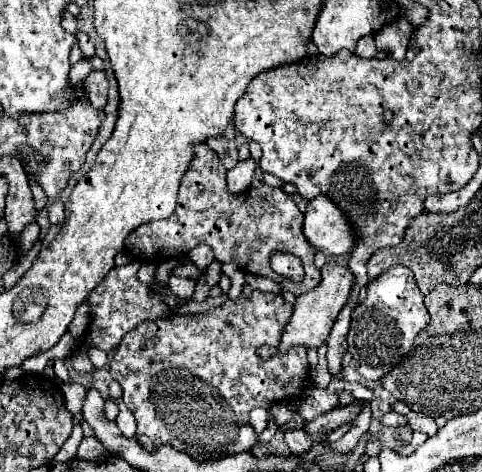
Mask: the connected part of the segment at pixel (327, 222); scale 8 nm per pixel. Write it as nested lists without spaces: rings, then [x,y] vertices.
[[[316,196],[308,202],[304,236],[324,254],[348,254],[352,252],[352,244],[356,244],[356,236],[352,236],[352,226],[344,220],[344,212],[340,212],[328,196]]]

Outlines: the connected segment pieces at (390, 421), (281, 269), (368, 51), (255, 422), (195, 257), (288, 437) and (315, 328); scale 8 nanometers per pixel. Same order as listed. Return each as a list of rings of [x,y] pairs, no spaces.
[[[388,412],[382,416],[382,424],[384,426],[394,426],[394,428],[400,428],[400,426],[408,426],[408,418],[404,414],[396,414],[396,412]]]
[[[274,254],[272,256],[272,270],[288,280],[302,280],[304,270],[302,270],[302,262],[300,258],[292,256],[292,254]]]
[[[364,36],[362,40],[360,40],[360,44],[356,46],[356,50],[354,50],[354,54],[356,56],[360,56],[360,58],[374,58],[376,56],[376,46],[374,46],[374,38],[372,36]]]
[[[254,408],[254,410],[250,412],[250,426],[254,428],[256,434],[260,434],[260,432],[266,428],[268,418],[270,418],[270,414],[268,414],[266,408]]]
[[[196,246],[190,254],[188,254],[188,258],[196,264],[196,266],[200,266],[200,268],[208,268],[212,262],[214,262],[214,254],[212,254],[212,248],[208,248],[208,246]]]
[[[298,428],[298,430],[286,430],[284,440],[286,440],[290,452],[294,452],[294,454],[306,454],[306,452],[312,450],[314,444],[320,442],[320,440],[310,438],[302,428]]]
[[[326,262],[322,268],[320,284],[314,290],[296,298],[294,314],[286,326],[286,332],[284,332],[284,338],[282,338],[278,352],[284,352],[284,350],[298,346],[298,344],[304,344],[306,348],[318,348],[320,344],[324,344],[328,340],[328,334],[330,334],[340,310],[344,308],[344,304],[350,298],[352,284],[354,284],[354,276],[352,276],[352,272],[348,272],[348,268],[344,268],[336,262]]]

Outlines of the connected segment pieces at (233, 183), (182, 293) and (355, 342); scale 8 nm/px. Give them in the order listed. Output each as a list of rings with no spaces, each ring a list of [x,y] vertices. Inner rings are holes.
[[[250,158],[250,160],[238,162],[236,168],[228,170],[228,174],[226,174],[226,188],[228,188],[228,192],[232,192],[232,194],[240,194],[240,192],[248,190],[256,166],[258,166],[258,164]]]
[[[170,278],[168,280],[168,286],[170,286],[170,290],[178,296],[178,298],[188,298],[188,296],[192,296],[192,292],[194,292],[194,280],[190,280],[190,278]]]
[[[392,266],[378,278],[368,282],[366,300],[352,310],[352,322],[348,332],[348,352],[352,354],[356,368],[364,380],[380,380],[410,352],[412,342],[420,330],[428,326],[430,314],[424,306],[414,274],[406,266]]]

